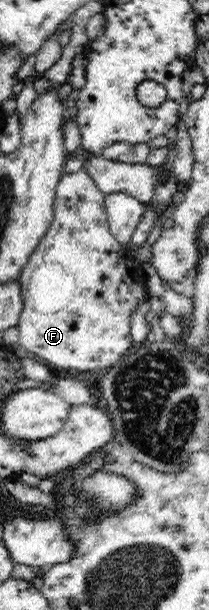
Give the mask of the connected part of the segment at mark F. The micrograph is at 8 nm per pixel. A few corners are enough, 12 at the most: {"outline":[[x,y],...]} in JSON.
{"outline":[[86,168],[22,268],[21,346],[105,370],[145,271]]}

